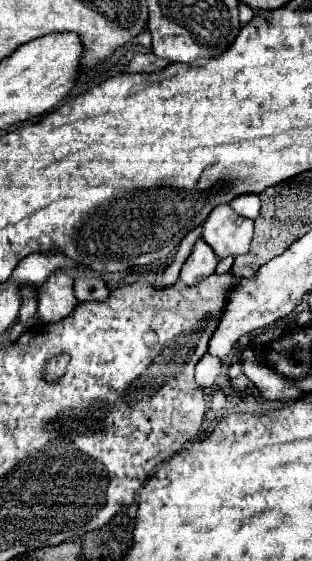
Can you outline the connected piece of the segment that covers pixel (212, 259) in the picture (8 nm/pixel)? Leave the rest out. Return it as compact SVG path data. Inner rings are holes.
M198 239L190 257L186 259L186 263L180 269L180 281L184 281L186 285L196 285L202 279L206 279L208 275L212 275L216 265L218 265L218 257L210 249L210 245L206 245L202 239Z

